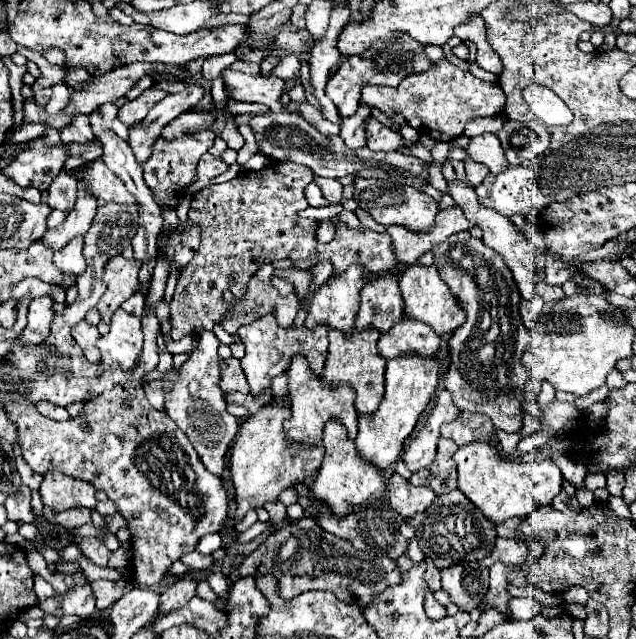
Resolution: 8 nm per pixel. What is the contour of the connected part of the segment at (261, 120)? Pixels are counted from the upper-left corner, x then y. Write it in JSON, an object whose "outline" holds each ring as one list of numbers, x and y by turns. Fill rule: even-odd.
{"outline":[[257,113,251,117,251,129,255,133,255,141,267,157,275,161,291,159,293,163,303,163,305,167,313,167,313,173,321,177,345,177,345,175,355,175,355,177,379,177,387,179,399,185,411,185,415,189,421,189,427,185,429,173,423,171,419,165,419,159,413,155,403,155,399,151,381,151,375,153,369,147,363,147,359,151,347,149,341,137,323,137,317,129,313,129,299,113]]}

